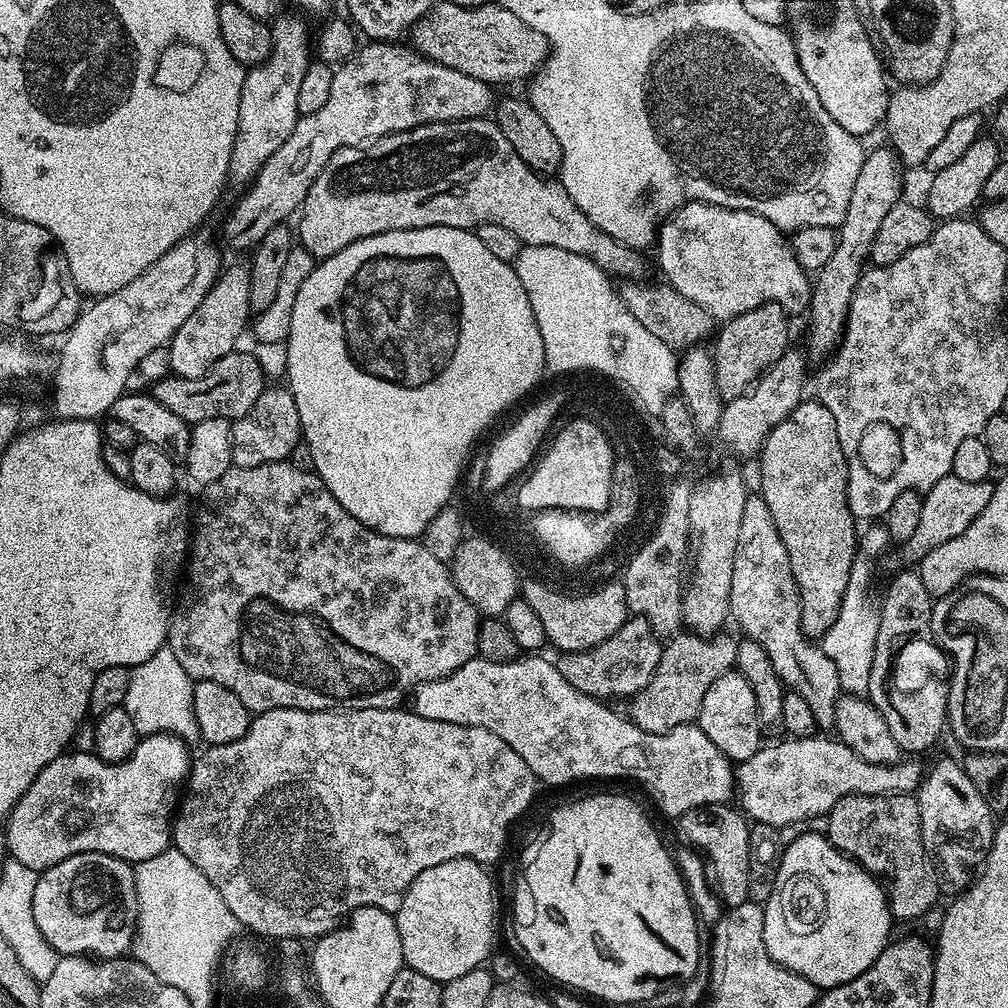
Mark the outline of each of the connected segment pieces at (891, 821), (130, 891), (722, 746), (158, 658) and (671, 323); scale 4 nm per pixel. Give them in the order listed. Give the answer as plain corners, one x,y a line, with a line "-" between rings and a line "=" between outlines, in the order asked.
915,795
844,796
832,807
831,812
827,813
826,835
828,841
838,851
849,856
857,864
861,864
871,876
882,882
893,921
916,920
919,916
926,915
935,906
936,899
942,896
942,885
937,873
926,859
926,849
920,829
920,806
=
101,852
74,854
39,873
37,886
34,888
34,920
46,942
60,956
86,956
98,960
123,957
131,949
136,934
136,915
139,913
133,865
110,854
=
735,670
722,674
722,678
718,678
710,690
706,690
706,698
702,698
698,727
729,760
739,762
753,756
762,746
762,725
750,682
746,682
746,678
=
167,646
160,648
146,662
131,669
130,690
126,690
123,708
134,718
134,726
141,737
153,736
166,732
180,737
185,742
195,741
200,735
194,718
194,681
188,677
186,670
178,663
178,658
=
628,282
625,288
619,289
620,297
624,299
626,310
654,334
654,338
666,342
673,350
695,348
705,343
704,339
711,337
714,332
714,318
698,302
690,302
690,298
677,292
671,284
640,284
644,282

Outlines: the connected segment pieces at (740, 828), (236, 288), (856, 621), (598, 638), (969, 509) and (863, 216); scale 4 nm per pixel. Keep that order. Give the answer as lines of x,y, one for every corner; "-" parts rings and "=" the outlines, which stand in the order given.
707,804
686,810
678,818
681,838
704,855
704,876
725,909
749,903
746,874
750,874
750,824
743,811
733,808
728,804
=
232,264
221,271
220,277
214,282
214,286
198,302
198,310
178,326
178,330
172,336
167,345
171,375
182,378
198,378
214,366
226,354
230,354
237,347
240,335
246,332
253,315
250,306
250,274
248,264
=
882,524
867,525
857,537
857,548
854,562
851,563
850,580
843,595
838,618
830,630
820,638
823,652
835,664
839,672
841,691
847,695
867,695
870,684
870,669
873,666
874,646
876,645
880,612
877,605
872,606
869,590
876,572
874,559
880,557
891,540
889,531
=
524,580
522,584
522,598
530,602
534,614
542,621
542,630
546,630
546,638
551,647
556,647
557,653
585,652
610,638
630,618
626,590
623,583
602,583
602,591
593,596
584,597
582,600
567,600
566,591
555,592
551,583
534,581
529,583
=
951,474
934,482
934,486
923,493
922,518
918,521
914,534
910,534
910,538
903,541
905,558
918,562
926,554
930,554
934,546
942,546
942,542
958,538
958,534
962,534
962,530
966,530
966,526
970,526
970,522
974,522
974,518
978,518
982,510
986,510
986,502
990,502
993,487
991,479
982,482
962,482
962,478
=
888,146
876,148
873,152
871,149
864,157
862,170
858,170
858,178
854,181
854,190
850,190
850,202
846,206
846,218
838,225
836,249
834,254
830,254
830,262
826,262
826,266
815,273
812,299
806,309
806,316
809,316
806,352
813,361
823,361
844,337
850,302
854,298
860,275
869,263
874,234
878,234
878,226
882,226
892,207
901,203
900,171
900,158

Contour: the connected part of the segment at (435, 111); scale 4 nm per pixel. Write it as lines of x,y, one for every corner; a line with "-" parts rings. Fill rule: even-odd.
368,42
357,47
356,51
333,71
330,82
330,98
326,98
319,110
314,114
306,114
297,120
294,130
290,130
290,138
270,154
270,158
262,166
262,170
239,193
240,201
232,208
232,213
224,220
224,240
232,248
251,250
264,237
266,230
274,230
274,226
285,223
288,215
295,213
303,204
310,186
322,174
322,170
330,162
330,158
339,148
359,148
381,140
395,132
405,132
423,124
437,124
447,120
478,120
487,117
493,111
493,85
482,82
478,78
470,78
462,74
462,70
454,70
426,58
411,46
400,42

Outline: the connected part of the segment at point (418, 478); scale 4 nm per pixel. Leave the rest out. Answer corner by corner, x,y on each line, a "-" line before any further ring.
450,226
411,228
410,230
374,234
338,250
338,254
323,257
313,267
310,278
306,278
306,282
302,282
302,290
298,290
298,299
294,302
294,318
290,318
290,334
286,341
286,347
288,349
286,387
292,393
294,402
298,406
302,440
305,445
308,443
308,452
312,455
313,465
311,464
311,467
316,475
328,487
330,494
334,494
334,498
338,498
342,507
351,516
358,518
358,522
362,522
366,527
372,528
376,532
407,540
423,537
426,526
434,518
434,514
449,507
451,500
448,499
451,498
452,491
457,491
458,488
456,468
460,468
460,460
464,460
464,448
468,448
468,444
472,442
472,436
476,436
476,432
480,432
480,428
484,428
484,420
488,420
488,416
492,416
492,412
496,412
496,408
504,408
504,404
508,404
508,400
512,400
512,396
520,396
520,392
524,392
524,388
528,388
528,384
532,384
532,380
536,380
536,372
541,372
540,355
544,353
542,334
538,330
538,322
534,318
530,298
526,294
526,290
522,290
522,282
518,278
515,267
511,263
503,261
502,258
498,258
497,255
490,254
490,251
486,250
486,246
477,238
475,231
467,228
451,228

